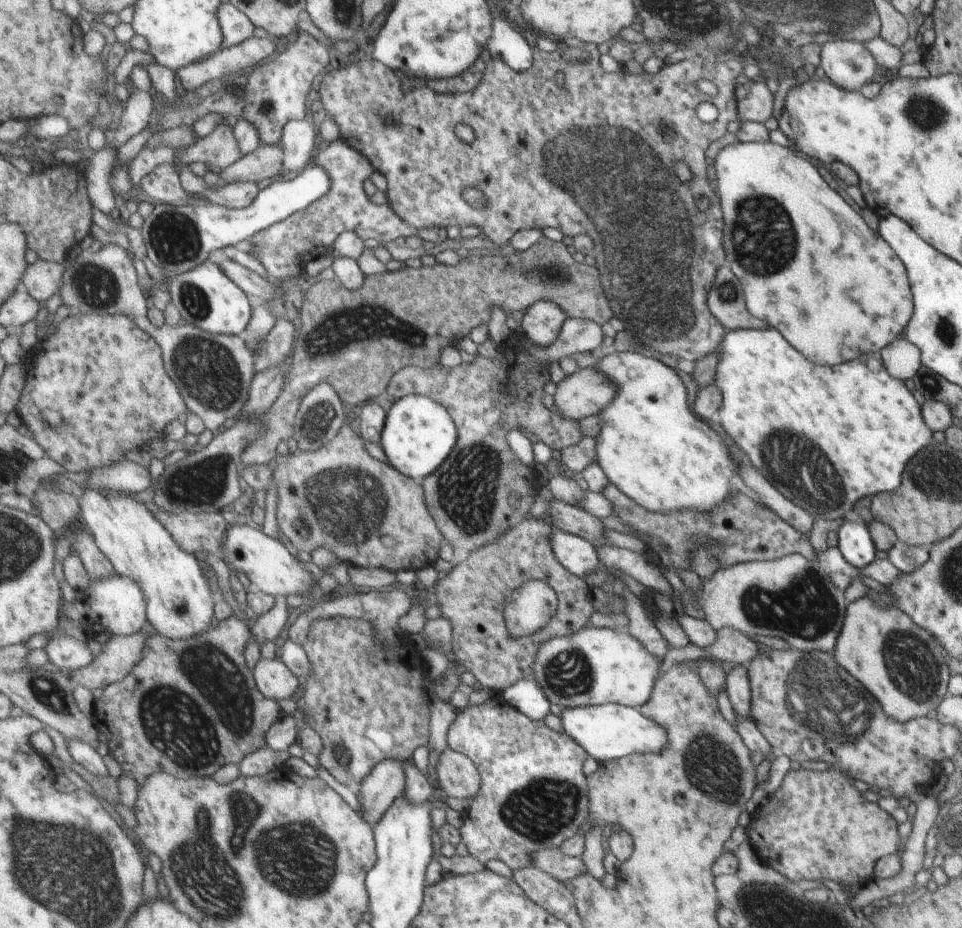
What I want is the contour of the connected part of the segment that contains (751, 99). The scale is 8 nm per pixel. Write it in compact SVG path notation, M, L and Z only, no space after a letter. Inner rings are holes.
M760 80L753 82L746 97L736 103L737 120L763 123L771 116L772 95Z

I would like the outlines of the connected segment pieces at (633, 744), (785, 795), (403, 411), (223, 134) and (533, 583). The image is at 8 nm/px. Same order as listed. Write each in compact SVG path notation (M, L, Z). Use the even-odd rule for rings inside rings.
M617 703L569 707L561 710L561 730L575 744L580 744L597 762L621 759L637 753L660 753L668 747L667 730L634 707Z
M803 768L789 770L767 802L748 816L746 834L757 858L780 873L784 884L803 879L831 880L835 884L855 886L871 878L875 860L897 853L899 834L895 820L886 811L883 812L876 802L865 800L851 783L850 776L836 769L828 769L823 773Z
M408 394L398 398L389 408L377 443L386 456L385 464L420 481L447 458L455 446L455 436L453 422L439 402L435 404L433 400L427 400L425 395Z
M223 123L211 134L199 138L189 152L189 158L193 160L192 170L200 177L209 171L221 174L221 171L245 156L233 134L232 125Z
M528 580L507 598L503 617L510 637L524 637L541 630L557 612L556 592L543 580Z

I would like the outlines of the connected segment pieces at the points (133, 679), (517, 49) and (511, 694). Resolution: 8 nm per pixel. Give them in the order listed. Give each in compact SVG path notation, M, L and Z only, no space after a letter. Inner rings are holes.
M231 615L218 621L205 636L197 636L187 641L172 641L163 635L154 634L145 643L142 659L133 667L129 676L120 683L108 686L96 703L96 726L99 730L115 724L119 734L119 744L125 748L123 754L129 756L129 764L141 764L141 770L122 768L136 782L142 785L151 774L165 771L182 779L196 776L211 776L221 766L229 762L240 764L249 753L267 747L267 734L272 725L282 716L277 702L265 698L260 692L254 672L245 660L245 648L251 640L251 630L245 622Z
M493 20L493 30L489 35L489 40L486 44L486 49L490 54L491 60L497 60L505 63L510 69L525 70L531 64L531 52L526 42L524 42L521 34L516 34L511 31L509 24L504 20Z
M533 676L518 680L498 693L498 698L510 704L521 714L534 721L541 721L549 711L550 702Z

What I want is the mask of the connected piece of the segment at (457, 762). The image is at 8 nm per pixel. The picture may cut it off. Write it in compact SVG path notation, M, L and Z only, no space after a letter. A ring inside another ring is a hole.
M449 747L439 755L435 772L442 796L471 800L479 790L480 778L476 765L463 753Z

